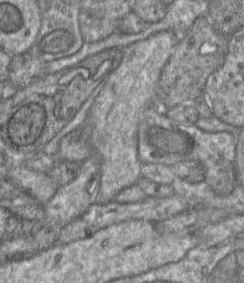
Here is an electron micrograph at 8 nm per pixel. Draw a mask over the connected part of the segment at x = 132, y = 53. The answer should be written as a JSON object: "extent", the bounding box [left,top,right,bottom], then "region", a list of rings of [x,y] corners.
{"extent":[84,30,180,203],"region":[[[164,30],[124,47],[121,63],[109,75],[105,87],[92,104],[84,129],[92,153],[100,160],[97,203],[114,201],[122,189],[136,184],[141,177],[142,162],[137,148],[139,123],[146,109],[157,103],[161,72],[180,39],[173,31]]]}

